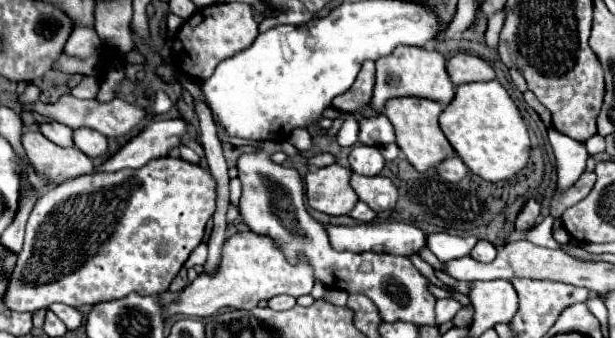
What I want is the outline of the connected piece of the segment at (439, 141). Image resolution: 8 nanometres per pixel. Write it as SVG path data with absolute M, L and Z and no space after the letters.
M390 98L384 104L384 116L392 122L396 132L396 144L402 150L402 154L408 158L408 162L418 170L426 172L428 168L434 168L440 160L446 160L448 156L454 156L454 148L448 144L446 136L440 132L438 126L438 114L444 110L444 106L430 98Z

